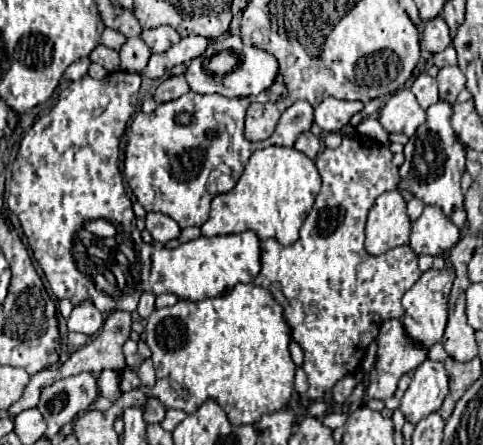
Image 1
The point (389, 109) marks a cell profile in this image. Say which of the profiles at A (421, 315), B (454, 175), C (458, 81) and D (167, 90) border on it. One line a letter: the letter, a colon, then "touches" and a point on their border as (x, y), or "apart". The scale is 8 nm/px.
A: apart
B: touches (420, 124)
C: apart
D: apart

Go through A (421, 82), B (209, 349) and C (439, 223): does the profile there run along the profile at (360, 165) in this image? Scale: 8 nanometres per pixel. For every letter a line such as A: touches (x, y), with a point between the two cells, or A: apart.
A: apart
B: touches (278, 303)
C: touches (413, 250)

